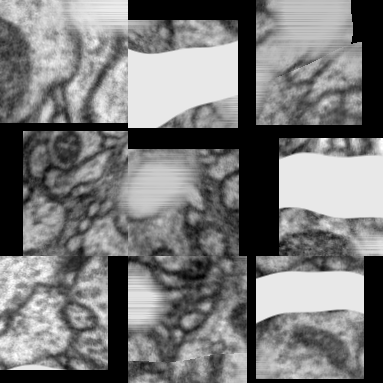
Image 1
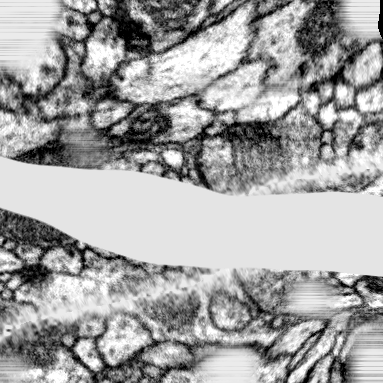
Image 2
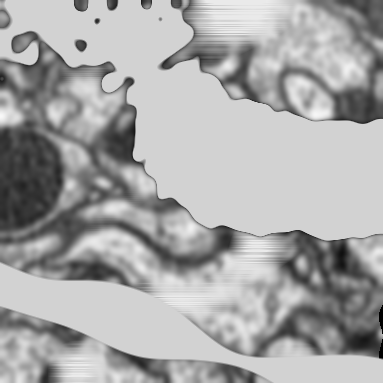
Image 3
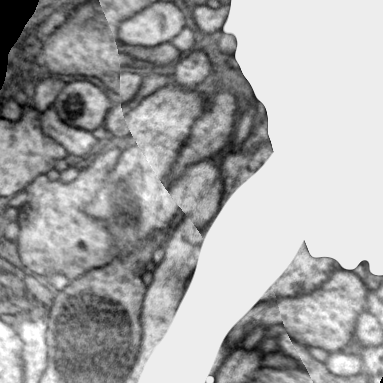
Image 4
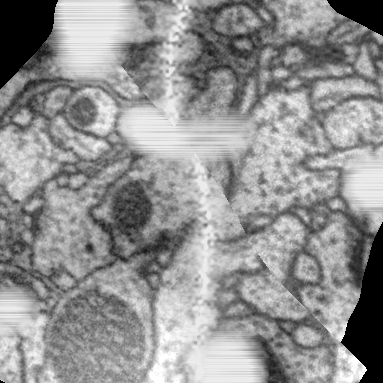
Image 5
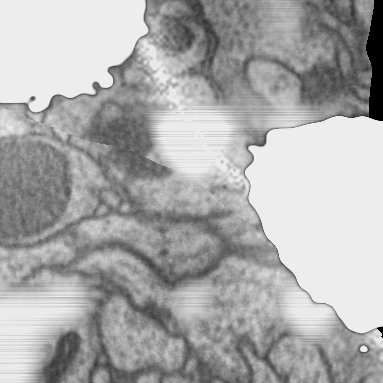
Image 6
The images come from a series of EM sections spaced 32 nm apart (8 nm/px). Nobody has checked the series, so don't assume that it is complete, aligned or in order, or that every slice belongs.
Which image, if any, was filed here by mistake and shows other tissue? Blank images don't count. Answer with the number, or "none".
2

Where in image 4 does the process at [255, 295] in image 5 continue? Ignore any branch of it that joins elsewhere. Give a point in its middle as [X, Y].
[326, 319]

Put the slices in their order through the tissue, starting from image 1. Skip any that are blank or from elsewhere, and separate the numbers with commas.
1, 3, 6, 5, 4

